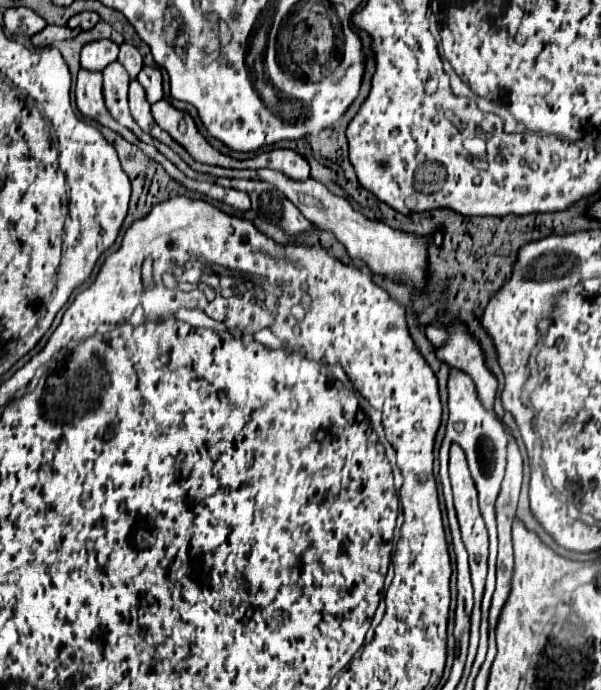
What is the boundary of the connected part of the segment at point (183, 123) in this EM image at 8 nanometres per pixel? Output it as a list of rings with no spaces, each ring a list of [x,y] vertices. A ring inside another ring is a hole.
[[[159,100],[151,104],[151,112],[155,122],[175,140],[179,142],[197,162],[211,164],[211,166],[225,166],[225,168],[241,168],[241,162],[231,164],[227,156],[223,156],[219,150],[215,150],[193,124],[193,118],[187,112],[181,112],[173,108],[169,102]]]

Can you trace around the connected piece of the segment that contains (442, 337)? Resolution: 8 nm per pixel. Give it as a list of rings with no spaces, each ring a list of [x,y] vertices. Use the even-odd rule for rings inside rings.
[[[429,325],[426,327],[425,336],[434,348],[443,346],[443,344],[445,344],[445,340],[447,340],[447,333],[445,330],[435,325]]]

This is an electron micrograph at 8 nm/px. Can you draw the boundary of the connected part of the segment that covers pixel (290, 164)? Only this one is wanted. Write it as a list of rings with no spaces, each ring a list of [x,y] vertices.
[[[279,148],[279,150],[271,150],[271,152],[263,152],[259,156],[253,156],[251,164],[249,164],[249,160],[243,162],[243,168],[255,168],[255,170],[271,168],[271,170],[283,170],[283,174],[287,174],[289,178],[295,178],[295,180],[309,178],[307,160],[289,148]]]

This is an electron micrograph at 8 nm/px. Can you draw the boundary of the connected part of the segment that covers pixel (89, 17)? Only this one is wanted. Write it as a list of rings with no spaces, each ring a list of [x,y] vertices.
[[[79,12],[79,14],[75,14],[75,16],[69,18],[67,26],[69,28],[89,30],[89,28],[93,28],[97,24],[97,20],[99,20],[99,14],[95,14],[95,12]]]

